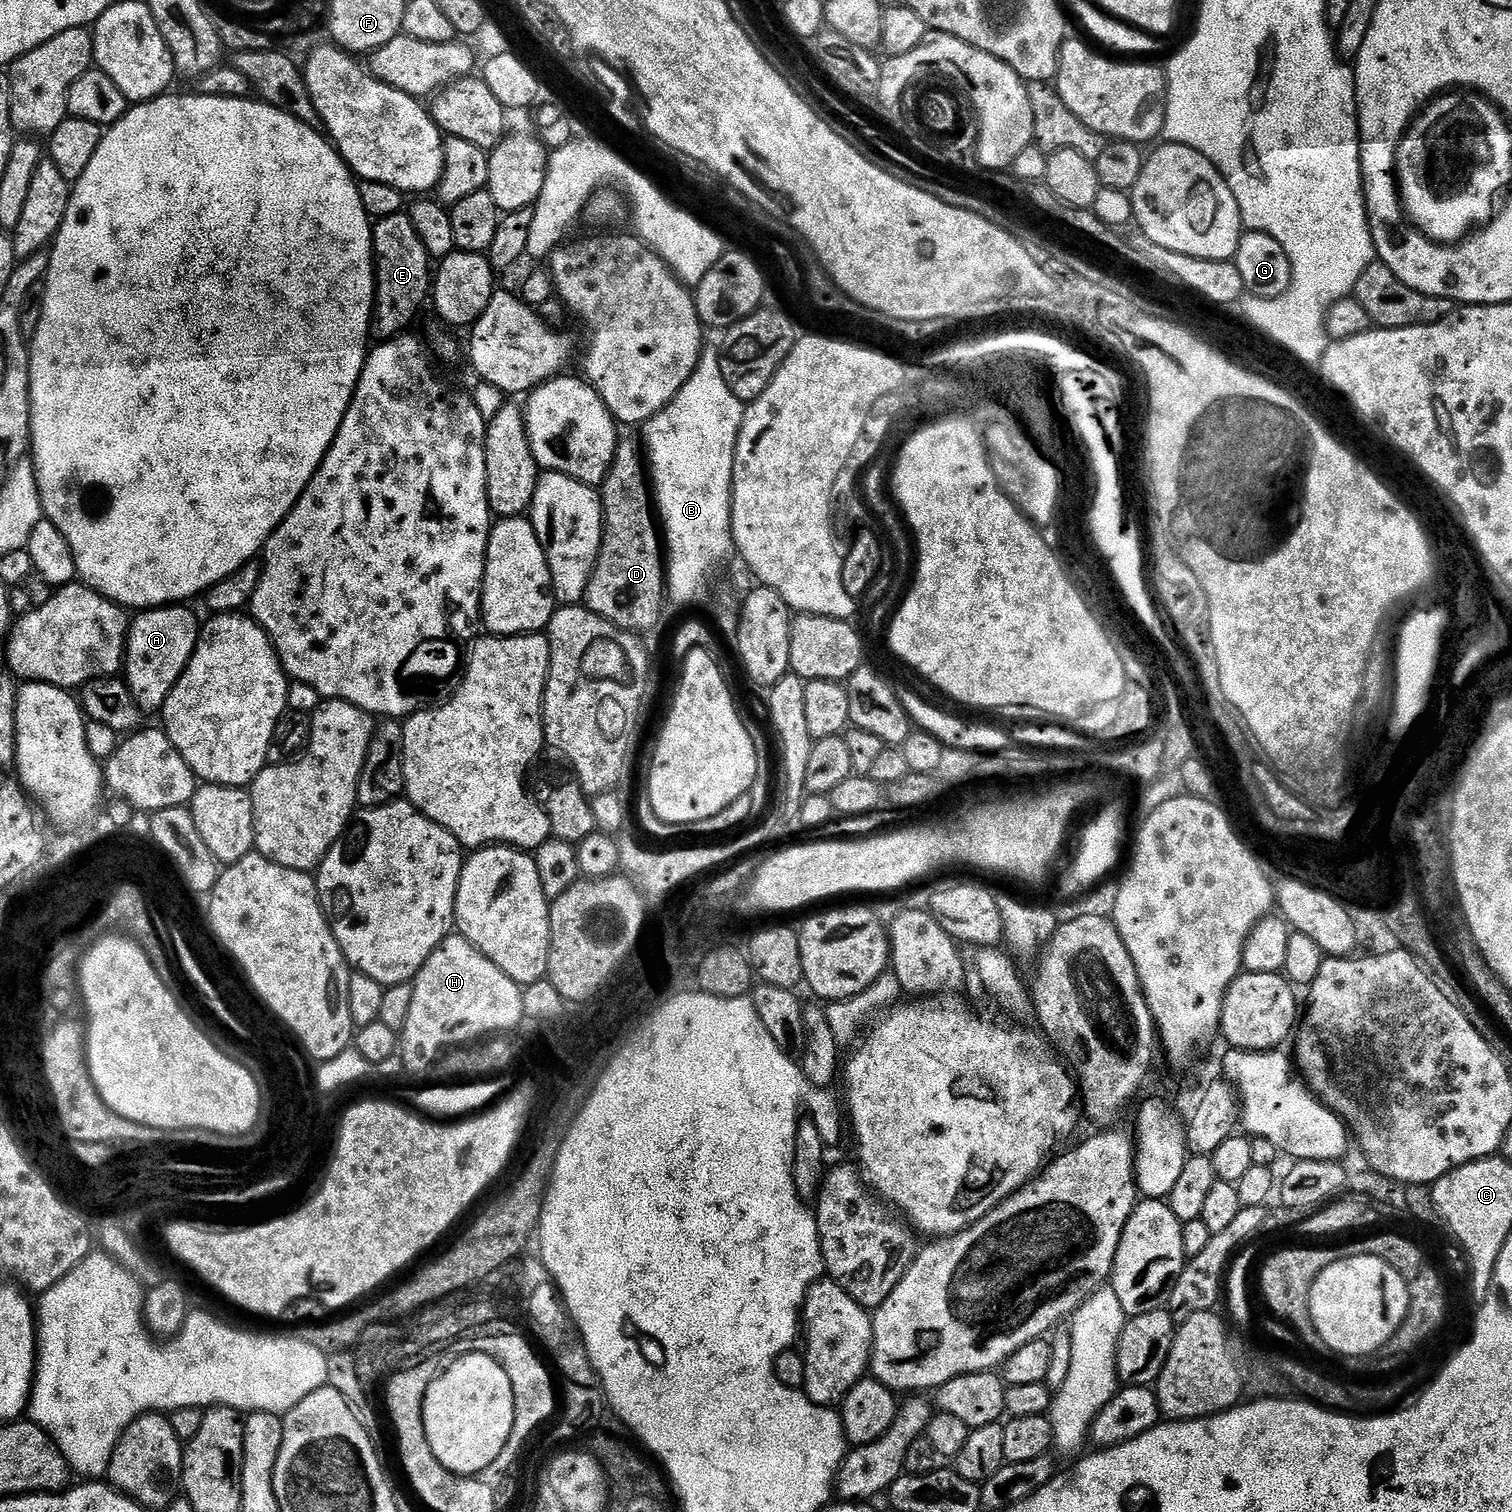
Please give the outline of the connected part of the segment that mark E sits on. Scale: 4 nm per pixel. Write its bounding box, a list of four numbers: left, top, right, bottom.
[371,212,434,341]

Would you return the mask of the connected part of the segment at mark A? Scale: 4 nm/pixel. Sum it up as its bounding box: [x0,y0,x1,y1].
[122,603,202,713]

